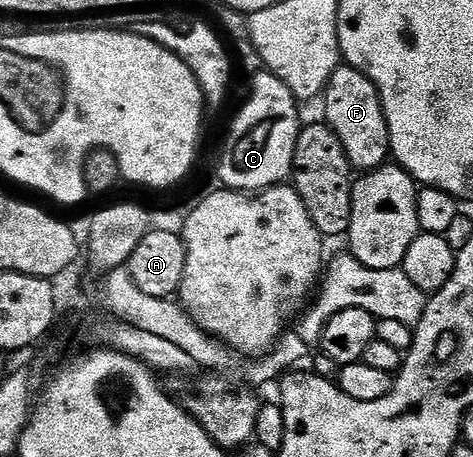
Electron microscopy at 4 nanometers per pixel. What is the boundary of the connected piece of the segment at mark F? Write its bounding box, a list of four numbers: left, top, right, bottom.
[323,63,390,171]

